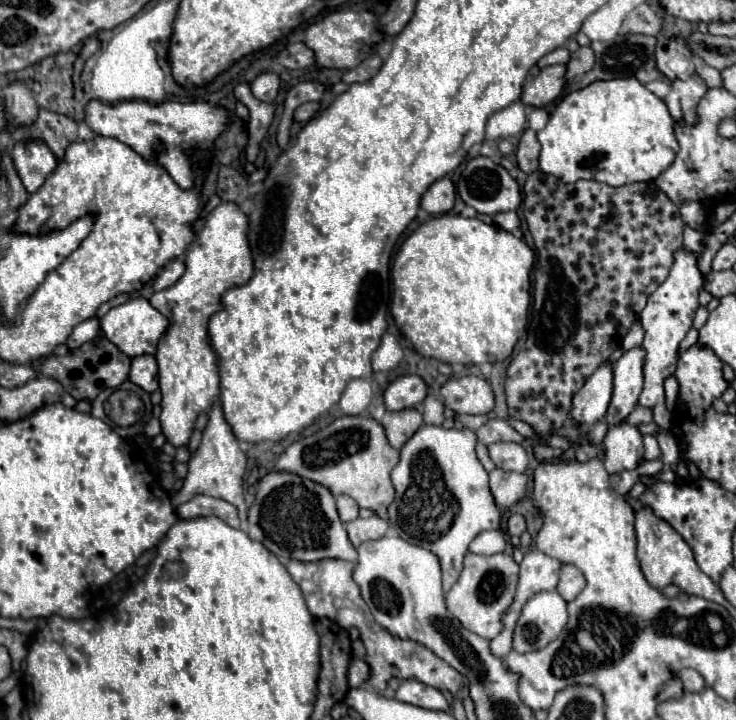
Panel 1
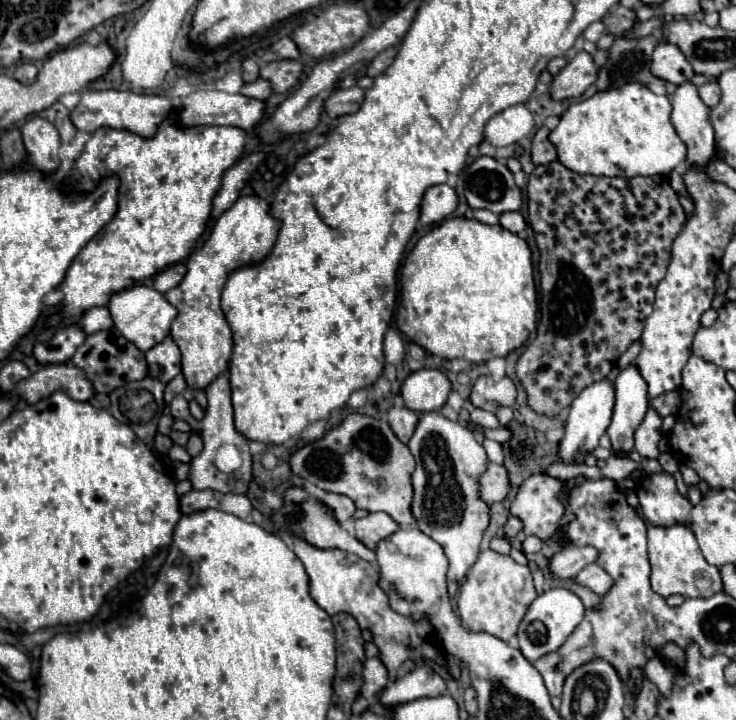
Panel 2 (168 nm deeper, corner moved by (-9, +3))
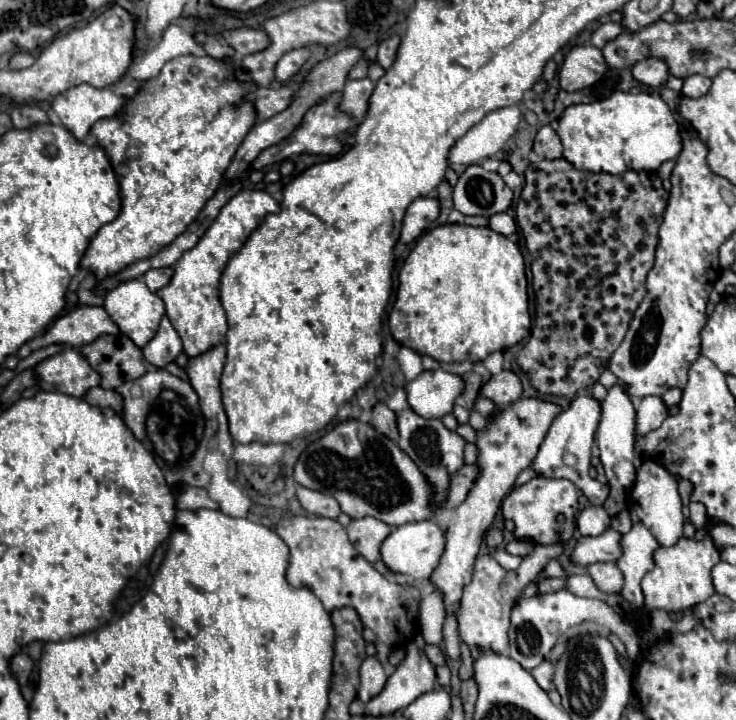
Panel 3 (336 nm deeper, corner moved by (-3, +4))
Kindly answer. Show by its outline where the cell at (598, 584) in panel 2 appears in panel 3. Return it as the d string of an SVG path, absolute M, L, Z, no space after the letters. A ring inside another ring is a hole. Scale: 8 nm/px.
M598 562L588 566L588 574L602 592L620 592L624 586L624 576L616 562Z

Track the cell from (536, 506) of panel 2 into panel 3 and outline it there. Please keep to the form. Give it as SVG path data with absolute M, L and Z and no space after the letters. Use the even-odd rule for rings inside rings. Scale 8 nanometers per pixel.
M532 478L520 488L514 488L502 500L502 514L504 518L514 522L514 536L518 540L530 540L532 544L554 544L554 542L568 542L576 530L576 516L578 516L578 490L570 480L554 480L554 478ZM564 514L566 522L558 524L556 516Z

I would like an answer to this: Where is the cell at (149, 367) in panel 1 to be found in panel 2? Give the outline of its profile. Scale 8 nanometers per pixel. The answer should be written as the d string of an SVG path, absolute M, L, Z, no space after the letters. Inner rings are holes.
M166 337L162 343L146 351L146 363L148 363L148 377L154 377L156 381L162 381L162 383L172 381L182 371L180 351L170 337Z

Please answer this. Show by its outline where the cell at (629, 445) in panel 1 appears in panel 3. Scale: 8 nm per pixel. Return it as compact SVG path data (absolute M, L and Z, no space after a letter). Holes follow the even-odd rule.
M646 396L636 408L636 432L646 434L656 430L668 416L668 406L660 396Z

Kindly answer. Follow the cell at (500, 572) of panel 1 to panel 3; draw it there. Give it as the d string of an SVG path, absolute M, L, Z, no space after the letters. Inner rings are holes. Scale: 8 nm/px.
M550 544L550 546L536 546L534 552L526 558L522 558L522 564L518 570L504 570L490 554L482 554L476 558L474 564L474 576L472 582L464 588L462 600L460 600L460 638L470 646L478 648L482 652L496 652L496 654L508 654L508 628L510 628L510 610L522 596L522 588L530 584L544 566L558 558L562 554L562 544Z

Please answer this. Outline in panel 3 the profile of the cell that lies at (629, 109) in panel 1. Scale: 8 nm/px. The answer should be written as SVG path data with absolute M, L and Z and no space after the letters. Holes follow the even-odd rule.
M614 92L606 100L592 104L576 104L568 106L560 118L558 136L564 146L564 158L572 162L578 170L586 172L606 172L606 174L622 174L628 168L632 170L658 170L662 162L674 160L682 152L682 130L668 108L668 104L656 94L648 92Z

